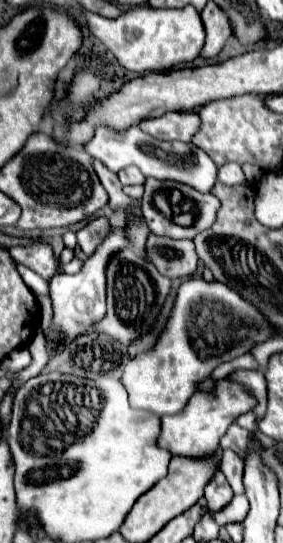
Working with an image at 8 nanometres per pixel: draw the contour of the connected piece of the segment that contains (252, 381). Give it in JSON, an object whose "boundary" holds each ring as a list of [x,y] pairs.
{"boundary":[[[241,370],[231,374],[233,380],[245,384],[247,388],[251,388],[251,392],[257,396],[257,408],[253,410],[257,414],[257,418],[261,418],[265,414],[265,406],[267,406],[267,384],[265,384],[265,376],[259,370]]]}

